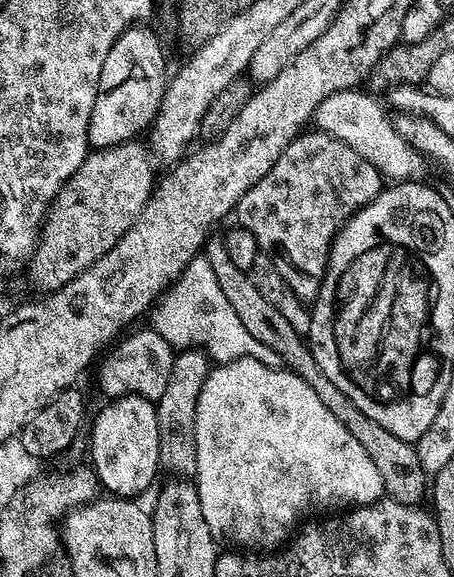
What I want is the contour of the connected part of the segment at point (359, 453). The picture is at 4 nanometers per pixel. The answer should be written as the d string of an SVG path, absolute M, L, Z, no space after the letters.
M241 357L235 361L223 361L215 364L210 374L204 379L204 387L200 389L200 399L196 401L196 484L200 495L200 511L204 511L204 523L208 523L208 531L215 542L227 541L227 546L237 547L242 551L274 551L285 546L291 540L290 528L297 526L303 519L309 518L313 509L334 509L330 511L346 511L351 507L371 505L383 496L380 471L376 471L376 463L368 459L368 451L356 443L348 427L324 407L320 395L308 387L304 378L286 367L266 365L255 357Z

